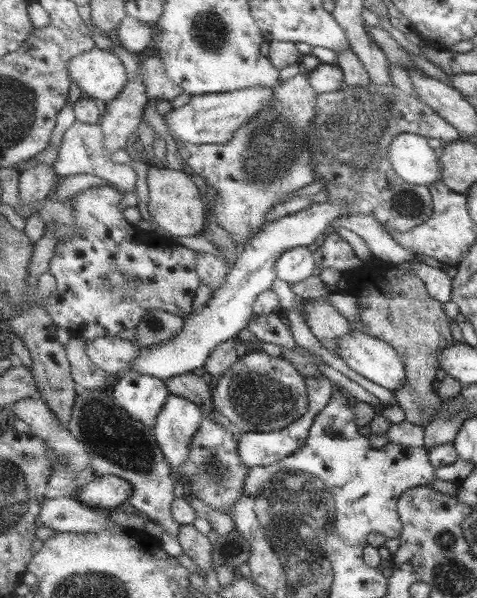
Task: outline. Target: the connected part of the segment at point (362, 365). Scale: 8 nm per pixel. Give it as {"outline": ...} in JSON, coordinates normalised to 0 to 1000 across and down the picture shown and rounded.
{"outline":[[[740,552],[713,574],[713,592],[740,619],[820,654],[855,642],[855,617],[836,589],[803,569]]]}

